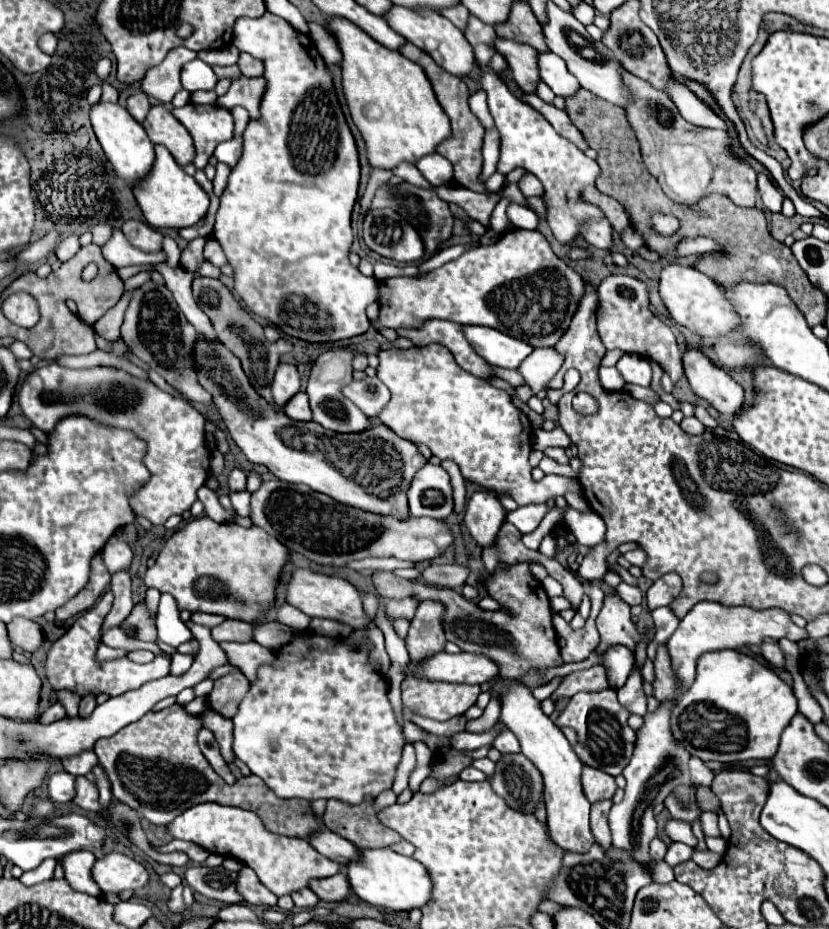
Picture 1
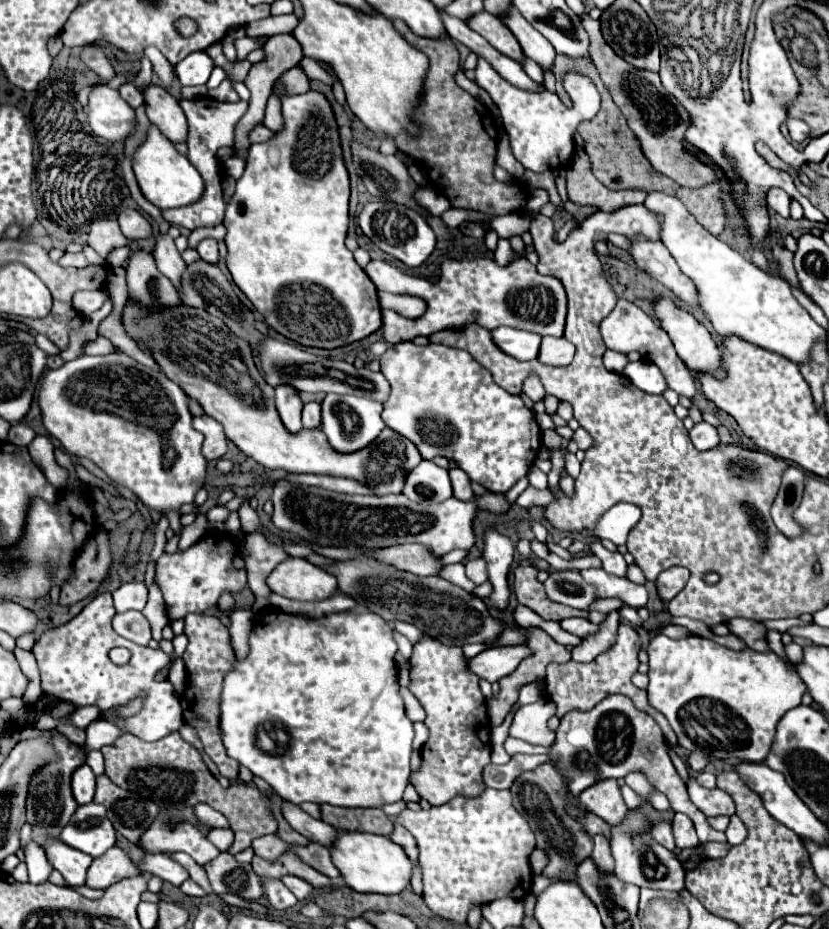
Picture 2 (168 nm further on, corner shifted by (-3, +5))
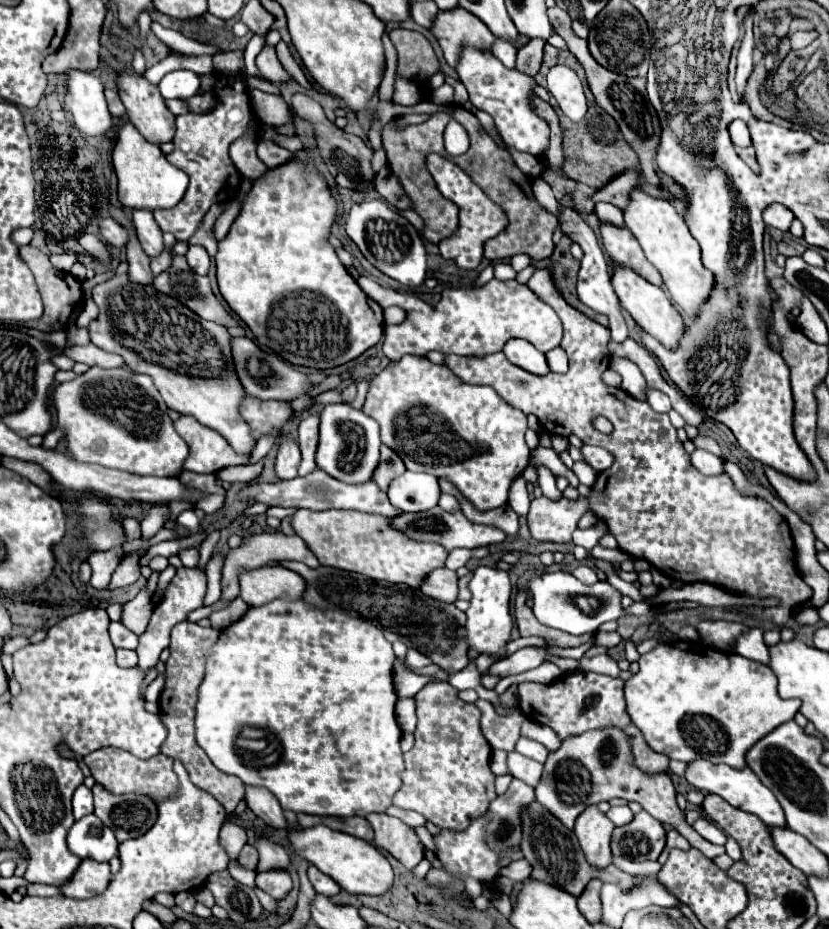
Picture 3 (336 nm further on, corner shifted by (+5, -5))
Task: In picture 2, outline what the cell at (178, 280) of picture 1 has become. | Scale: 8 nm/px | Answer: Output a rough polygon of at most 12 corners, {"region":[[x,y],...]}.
{"region":[[154,235],[154,259],[158,269],[180,287],[186,269],[174,239]]}

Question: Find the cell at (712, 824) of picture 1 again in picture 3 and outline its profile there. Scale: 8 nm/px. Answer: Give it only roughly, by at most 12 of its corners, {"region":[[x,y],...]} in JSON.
{"region":[[712,821],[692,825],[706,841],[724,845],[726,833]]}

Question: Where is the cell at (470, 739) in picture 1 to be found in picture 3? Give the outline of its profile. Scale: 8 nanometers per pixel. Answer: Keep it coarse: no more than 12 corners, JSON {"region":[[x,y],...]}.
{"region":[[524,735],[516,741],[516,751],[544,763],[548,749]]}

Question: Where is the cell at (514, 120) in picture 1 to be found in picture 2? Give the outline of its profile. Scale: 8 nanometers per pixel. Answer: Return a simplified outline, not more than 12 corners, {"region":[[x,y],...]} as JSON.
{"region":[[478,57],[476,85],[500,109],[512,155],[534,173],[564,167],[578,123],[600,109],[590,77],[564,75],[573,101],[518,89]]}

